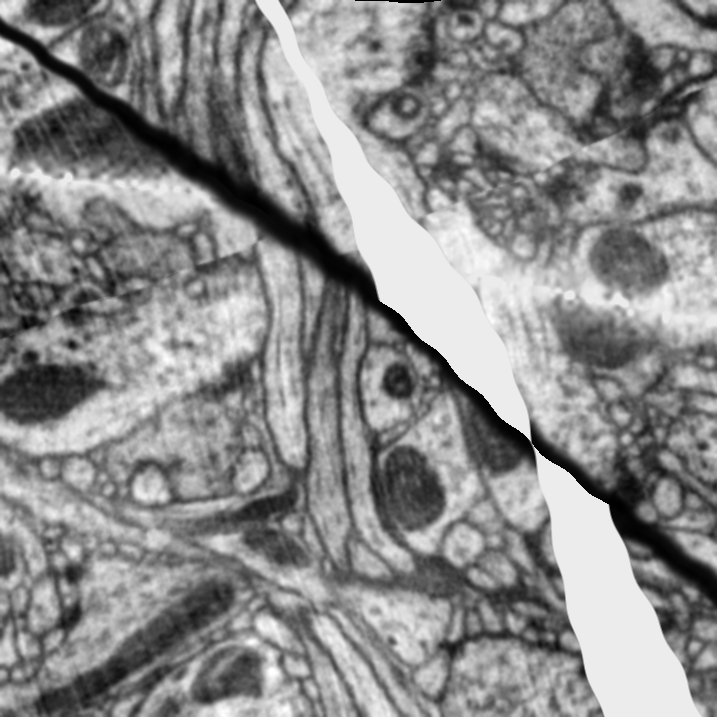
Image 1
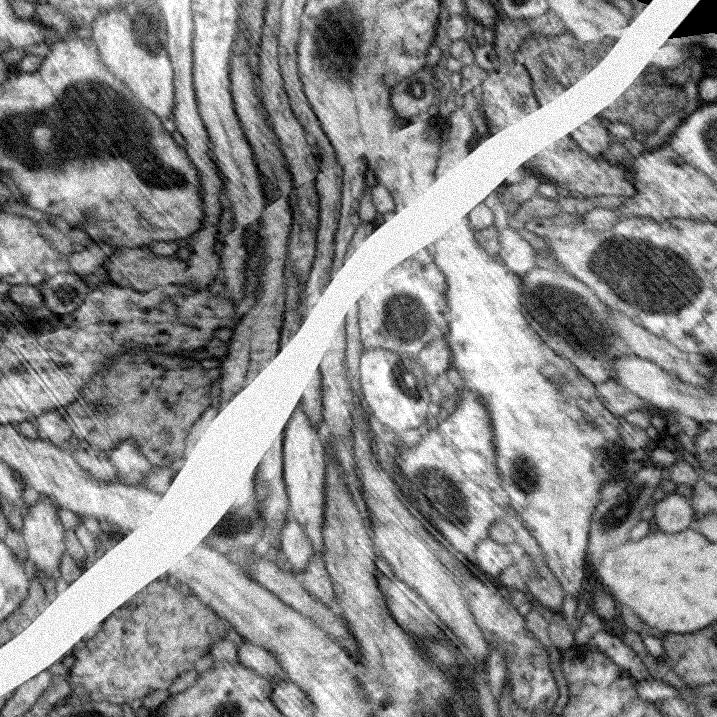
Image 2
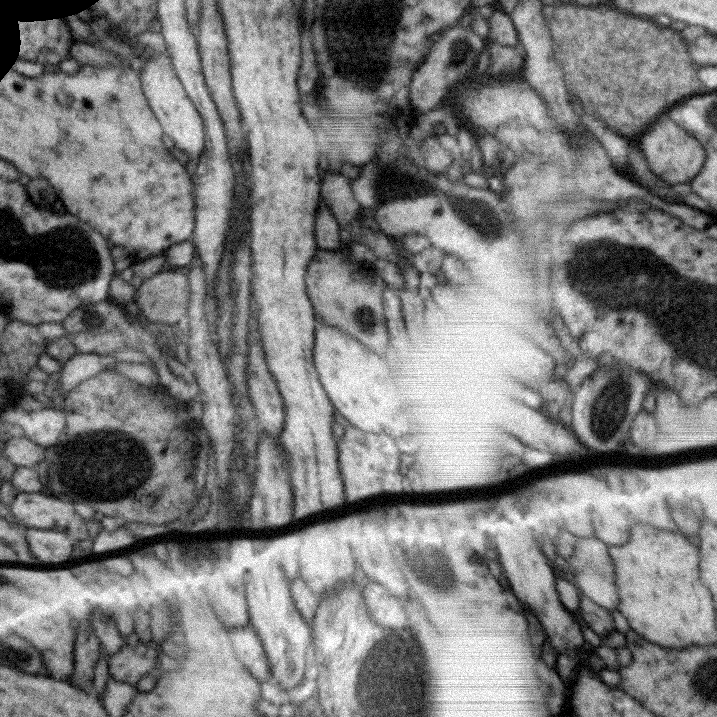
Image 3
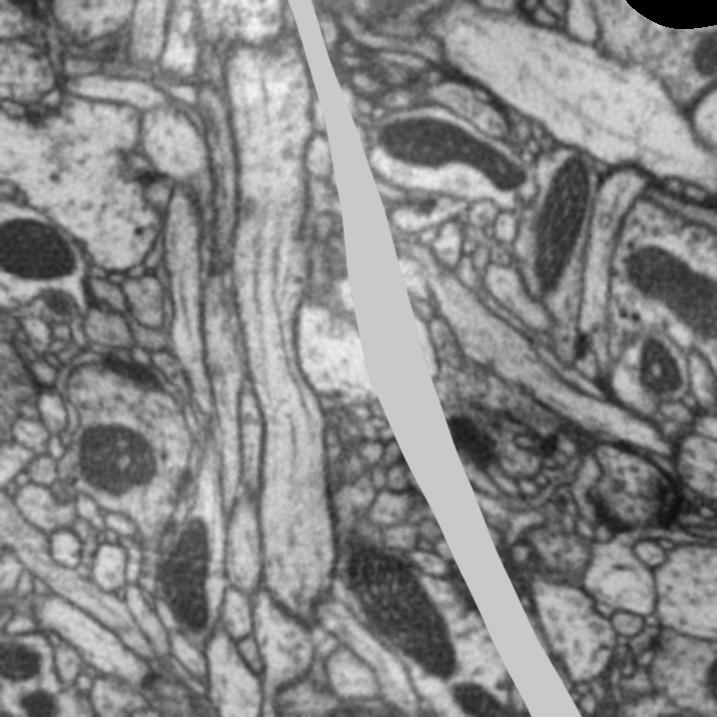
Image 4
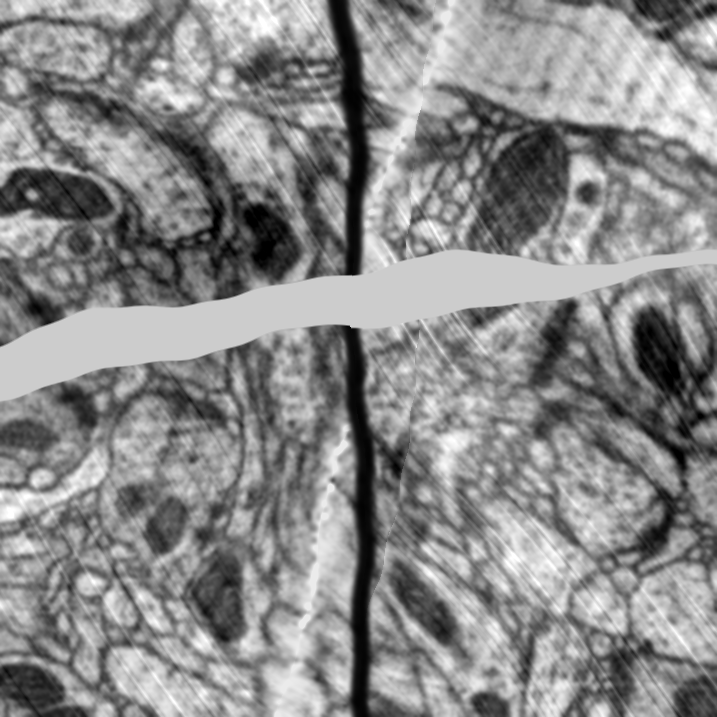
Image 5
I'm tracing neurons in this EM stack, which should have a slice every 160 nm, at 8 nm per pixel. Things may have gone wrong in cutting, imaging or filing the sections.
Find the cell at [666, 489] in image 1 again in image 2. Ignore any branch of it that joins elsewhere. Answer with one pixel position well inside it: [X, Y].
[675, 514]

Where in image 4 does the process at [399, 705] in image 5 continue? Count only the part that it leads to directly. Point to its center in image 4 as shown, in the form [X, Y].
[349, 677]

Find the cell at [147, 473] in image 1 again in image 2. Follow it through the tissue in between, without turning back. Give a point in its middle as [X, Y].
[133, 467]

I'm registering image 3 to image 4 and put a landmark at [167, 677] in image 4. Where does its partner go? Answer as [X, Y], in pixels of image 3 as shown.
[210, 651]

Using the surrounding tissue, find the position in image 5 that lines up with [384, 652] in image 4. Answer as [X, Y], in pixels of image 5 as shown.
[419, 649]

